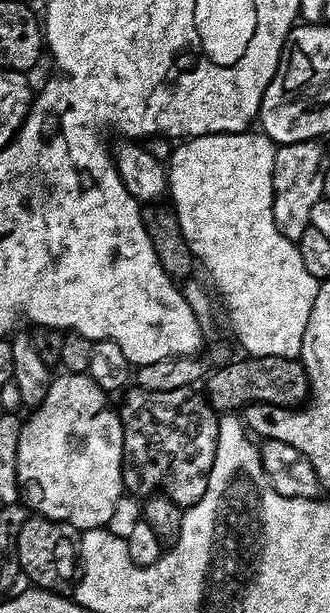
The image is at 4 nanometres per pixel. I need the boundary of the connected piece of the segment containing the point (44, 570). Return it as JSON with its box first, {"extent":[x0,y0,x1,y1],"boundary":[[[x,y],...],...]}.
{"extent":[16,515,82,591],"boundary":[[[32,515],[18,531],[16,558],[20,561],[20,573],[33,586],[53,591],[68,591],[73,588],[82,568],[80,555],[81,530],[64,521],[51,521],[49,517]]]}

